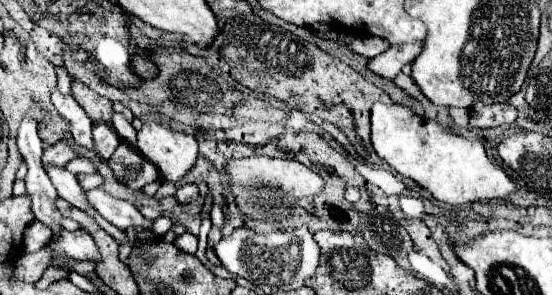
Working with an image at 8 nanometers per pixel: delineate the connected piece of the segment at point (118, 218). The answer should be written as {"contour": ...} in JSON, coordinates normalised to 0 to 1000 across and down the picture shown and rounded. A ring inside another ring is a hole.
{"contour":[[[165,637],[154,651],[154,664],[158,664],[158,685],[179,719],[179,732],[212,773],[230,780],[234,766],[259,766],[259,773],[277,766],[277,753],[270,753],[266,739],[255,732],[255,719],[245,705],[245,692],[205,671],[201,658],[194,658],[183,637]]]}

